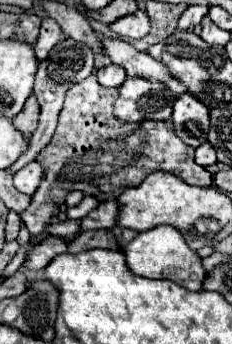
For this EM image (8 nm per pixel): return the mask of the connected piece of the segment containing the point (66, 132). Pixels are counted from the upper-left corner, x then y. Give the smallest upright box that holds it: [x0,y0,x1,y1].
[21,73,213,236]

